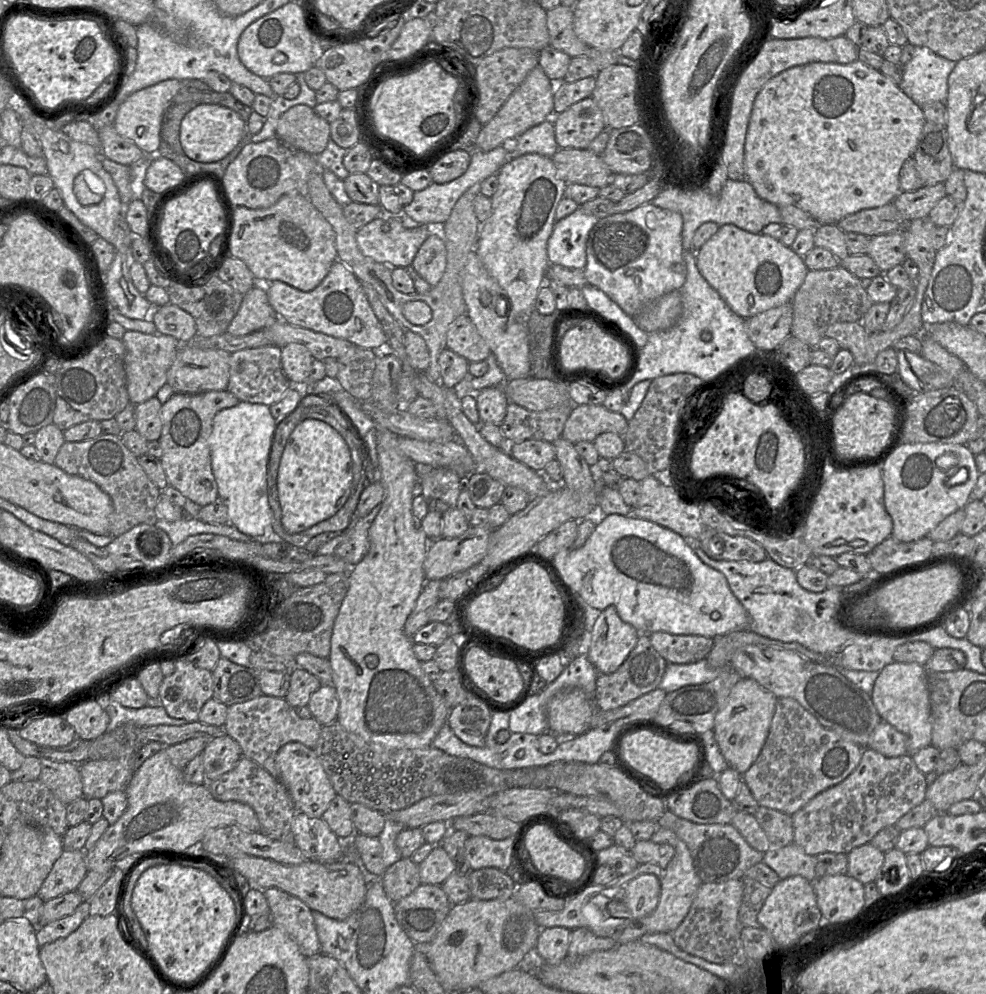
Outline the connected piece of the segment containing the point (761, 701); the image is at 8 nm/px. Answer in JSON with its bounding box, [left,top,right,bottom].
[714,678,778,775]

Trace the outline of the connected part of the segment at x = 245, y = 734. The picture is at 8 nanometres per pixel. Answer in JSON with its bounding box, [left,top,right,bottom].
[223,695,322,779]

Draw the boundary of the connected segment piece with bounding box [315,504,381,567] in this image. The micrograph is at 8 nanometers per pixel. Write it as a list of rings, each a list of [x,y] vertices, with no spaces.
[[[381,504],[377,505],[368,515],[360,519],[354,519],[354,514],[353,514],[353,519],[350,525],[348,526],[348,528],[341,535],[333,538],[326,544],[322,545],[315,554],[316,555],[335,555],[343,559],[346,563],[348,563],[350,567],[357,565],[369,551],[369,548],[370,548],[369,529],[372,523],[374,522],[376,516],[378,515],[380,509],[381,509]]]

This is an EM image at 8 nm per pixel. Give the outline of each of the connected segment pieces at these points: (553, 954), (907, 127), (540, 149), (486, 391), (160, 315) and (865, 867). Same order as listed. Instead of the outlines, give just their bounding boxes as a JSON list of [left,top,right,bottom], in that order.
[[536,927,571,965],[745,60,926,224],[502,119,559,159],[475,387,510,426],[152,303,197,344],[847,843,884,884]]

